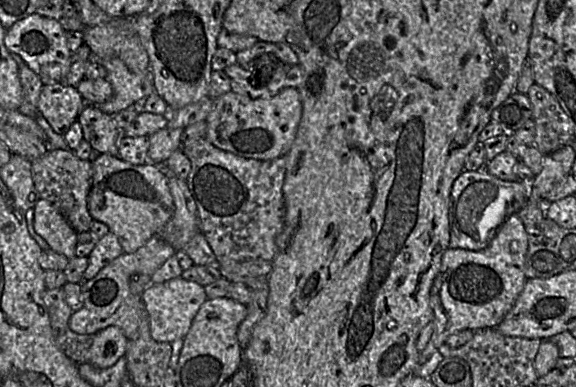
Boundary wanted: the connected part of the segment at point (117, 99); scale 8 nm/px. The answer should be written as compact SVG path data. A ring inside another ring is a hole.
M119 58L100 59L98 62L107 69L106 79L113 89L112 97L98 105L101 112L113 116L136 102L143 102L155 92L151 72L134 74Z

